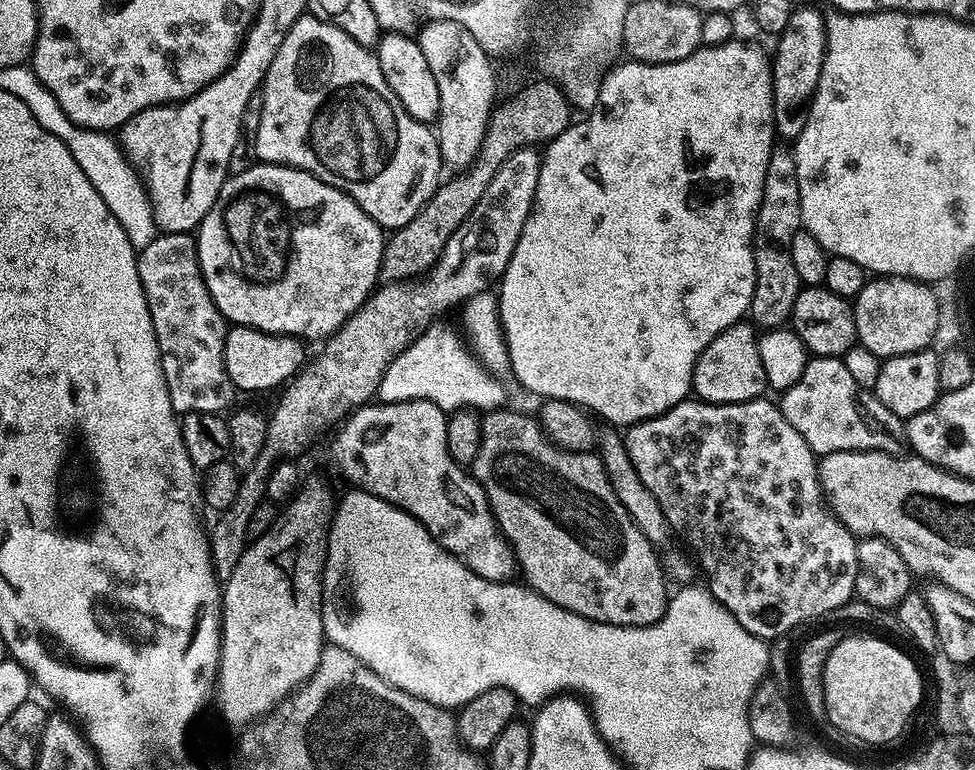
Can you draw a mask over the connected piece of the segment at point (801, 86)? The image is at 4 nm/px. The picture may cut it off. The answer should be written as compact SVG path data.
M797 7L789 18L789 24L785 27L776 44L776 57L771 57L772 66L772 109L774 110L774 122L777 133L784 136L785 141L795 141L798 134L802 134L802 126L806 126L806 118L812 109L812 100L818 90L818 78L822 74L824 56L828 53L828 26L825 13L820 13L816 8Z

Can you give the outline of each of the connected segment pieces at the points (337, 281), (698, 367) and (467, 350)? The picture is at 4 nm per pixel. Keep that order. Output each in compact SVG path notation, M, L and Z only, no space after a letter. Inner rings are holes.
M256 162L248 170L229 175L214 206L210 206L206 218L202 218L199 228L194 233L194 239L202 278L210 290L210 298L214 298L218 310L224 315L229 325L257 328L259 332L269 332L273 336L295 337L304 342L309 342L308 340L324 342L343 327L377 287L380 280L380 263L384 254L386 232L374 222L374 218L370 218L370 214L360 209L342 190L322 182L317 176L312 176L297 168L288 168L284 164Z
M748 322L735 324L733 328L718 334L718 338L714 338L714 342L702 350L692 371L692 392L695 399L706 404L737 404L758 400L765 395L767 388L766 369L758 355L758 332Z
M444 322L429 324L411 344L406 346L406 350L402 350L402 354L394 358L394 362L390 362L380 383L379 399L386 404L402 403L408 400L429 400L436 403L447 414L461 410L481 410L480 408L492 410L503 405L505 400L504 388L499 384L501 381L484 367L480 357L466 343L464 336L460 337L450 325L440 323Z

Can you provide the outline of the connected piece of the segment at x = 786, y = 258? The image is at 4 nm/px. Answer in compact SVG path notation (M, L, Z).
M773 147L772 157L766 166L764 193L756 211L756 235L752 241L756 281L750 316L764 330L778 328L791 321L794 298L798 298L802 287L794 270L794 258L790 258L790 242L794 242L794 234L802 228L798 170L793 149L780 147Z

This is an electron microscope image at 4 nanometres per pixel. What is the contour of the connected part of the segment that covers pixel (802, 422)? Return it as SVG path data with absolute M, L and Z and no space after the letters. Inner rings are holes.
M817 356L809 359L806 370L802 370L802 378L794 382L782 393L778 407L786 422L806 438L817 457L831 452L890 452L892 442L906 440L890 440L884 438L888 432L880 420L870 418L866 410L866 393L869 389L858 386L854 382L850 370L846 370L843 359L835 356Z

